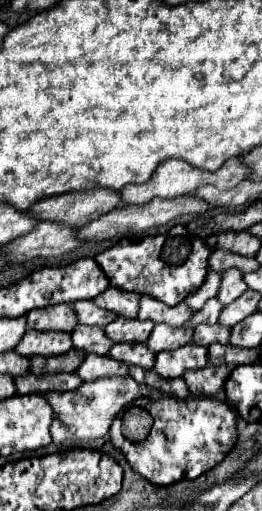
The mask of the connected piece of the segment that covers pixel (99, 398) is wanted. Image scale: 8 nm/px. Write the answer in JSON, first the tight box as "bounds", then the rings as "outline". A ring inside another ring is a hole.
{"bounds":[46,376,164,444],"outline":[[[130,376],[96,378],[92,382],[84,382],[80,388],[72,390],[72,392],[48,392],[46,400],[54,410],[54,420],[50,426],[54,444],[62,444],[66,440],[92,440],[92,438],[106,436],[108,428],[112,426],[112,420],[118,416],[118,412],[126,404],[130,404],[134,398],[140,398],[140,396],[158,400],[164,396],[164,392],[156,392],[156,388],[148,388],[146,384],[138,384]]]}

